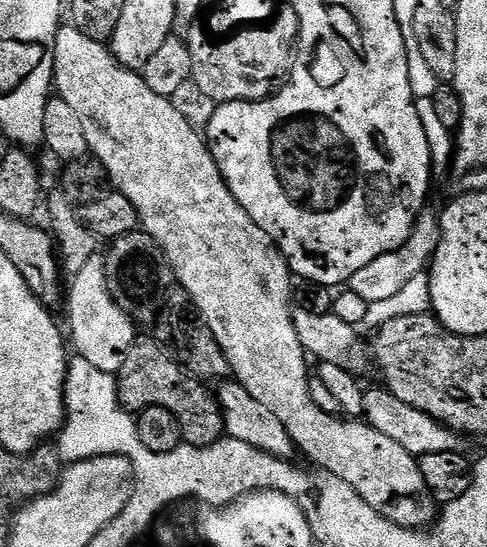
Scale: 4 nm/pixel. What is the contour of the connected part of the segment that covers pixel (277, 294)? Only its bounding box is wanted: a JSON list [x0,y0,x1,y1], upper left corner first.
[52,26,438,528]

